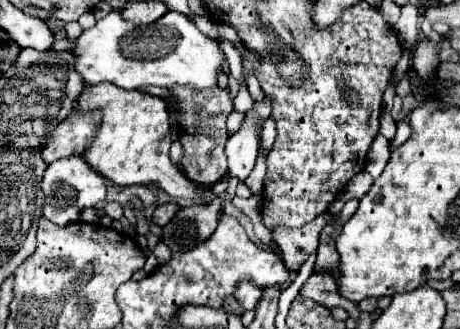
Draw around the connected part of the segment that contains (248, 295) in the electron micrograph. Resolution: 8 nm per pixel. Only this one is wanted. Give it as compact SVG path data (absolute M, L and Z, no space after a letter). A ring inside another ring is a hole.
M242 281L238 285L238 291L234 293L234 297L240 301L240 305L248 311L248 309L254 309L258 299L262 297L262 289L256 287L252 281Z

